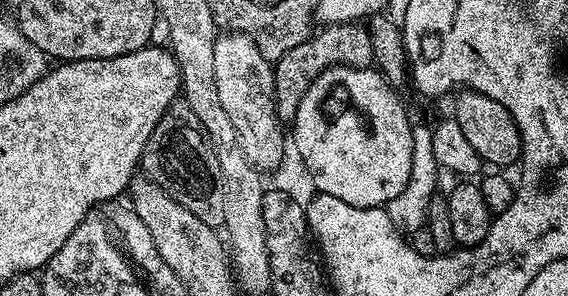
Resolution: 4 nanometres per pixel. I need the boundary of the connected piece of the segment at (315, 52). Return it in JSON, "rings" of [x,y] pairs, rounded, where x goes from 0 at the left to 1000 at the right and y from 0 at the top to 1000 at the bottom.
{"rings":[[[585,78],[544,118],[532,152],[518,152],[511,179],[482,213],[486,378],[495,409],[512,409],[546,287],[576,226],[655,226],[655,155],[646,88],[625,78]]]}

